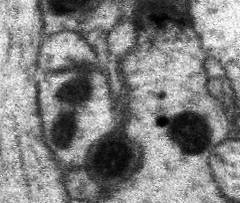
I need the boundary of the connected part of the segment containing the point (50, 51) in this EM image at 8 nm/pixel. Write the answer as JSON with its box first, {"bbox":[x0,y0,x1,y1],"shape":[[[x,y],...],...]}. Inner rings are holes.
{"bbox":[37,30,97,73],"shape":[[[63,30],[42,41],[37,66],[52,73],[79,65],[97,65],[96,54],[80,33]]]}

